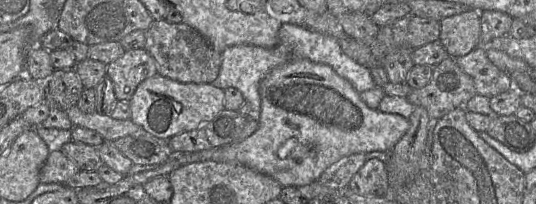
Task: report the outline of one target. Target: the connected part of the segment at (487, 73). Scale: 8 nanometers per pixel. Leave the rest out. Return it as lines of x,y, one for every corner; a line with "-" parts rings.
477,46
470,53
455,58
458,66
473,79
478,95
492,96
512,90
510,75
498,69
487,57
484,46

